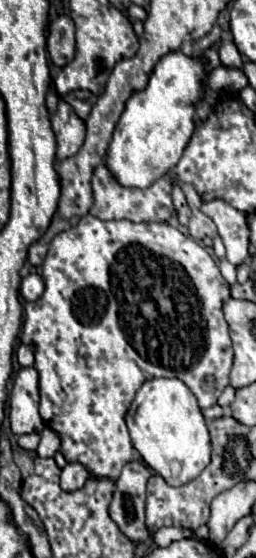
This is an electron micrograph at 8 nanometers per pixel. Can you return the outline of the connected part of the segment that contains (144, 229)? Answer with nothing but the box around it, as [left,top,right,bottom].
[20,215,232,481]

